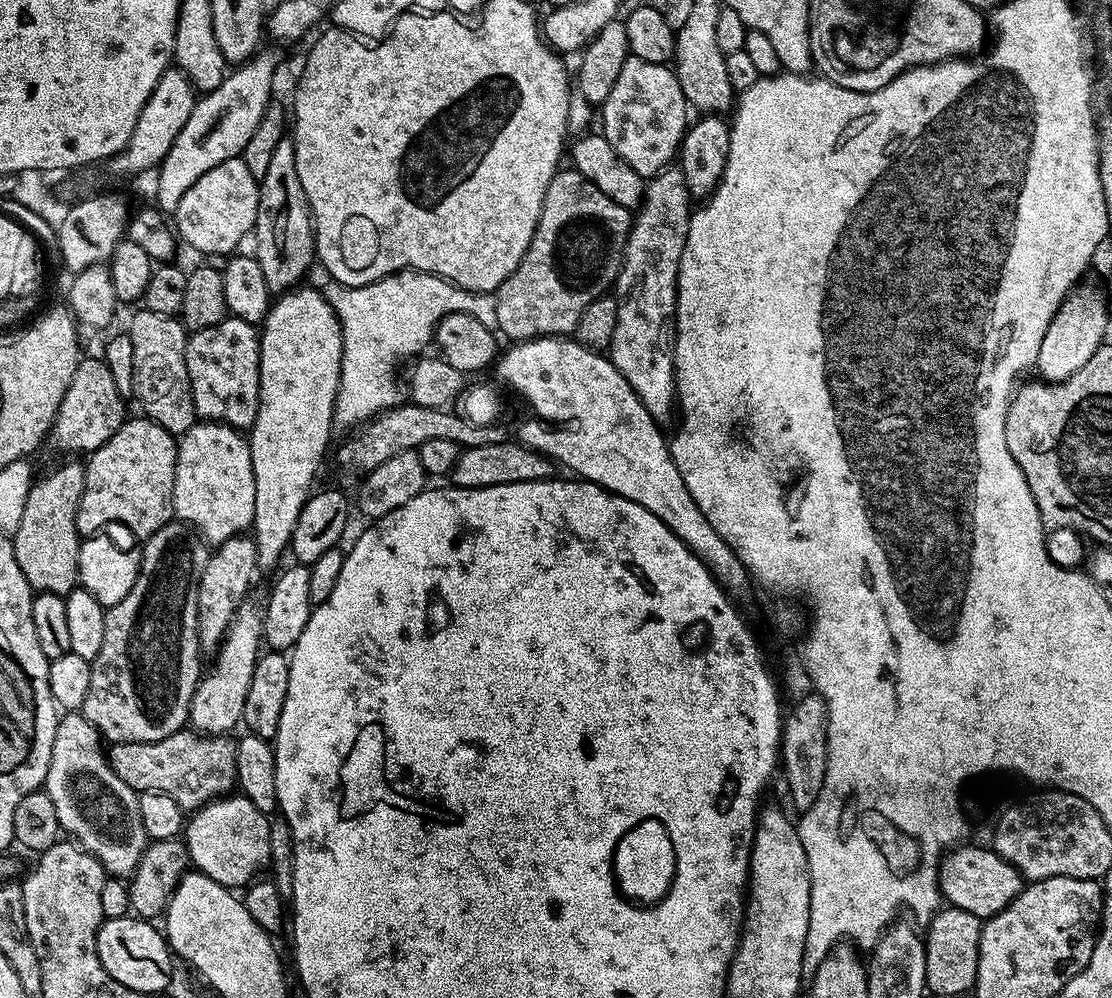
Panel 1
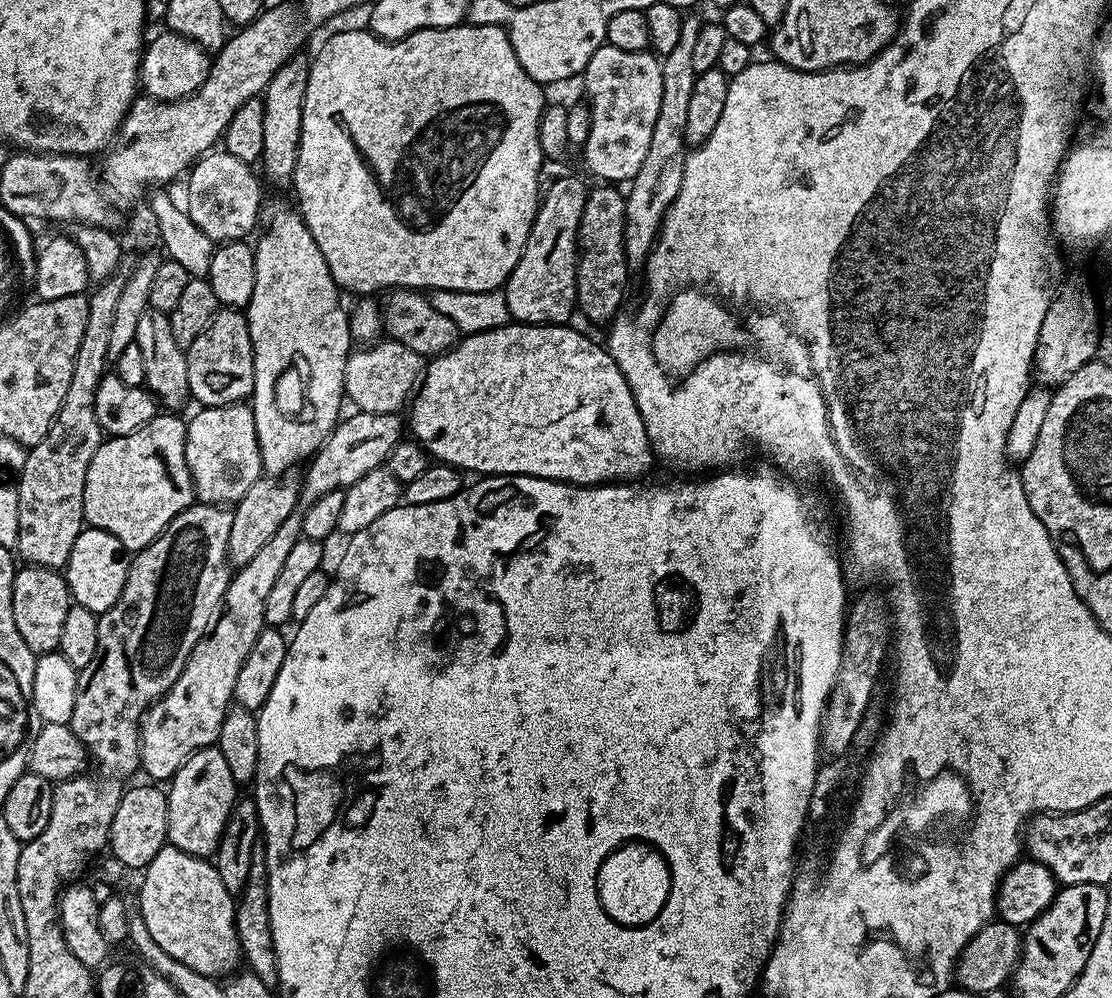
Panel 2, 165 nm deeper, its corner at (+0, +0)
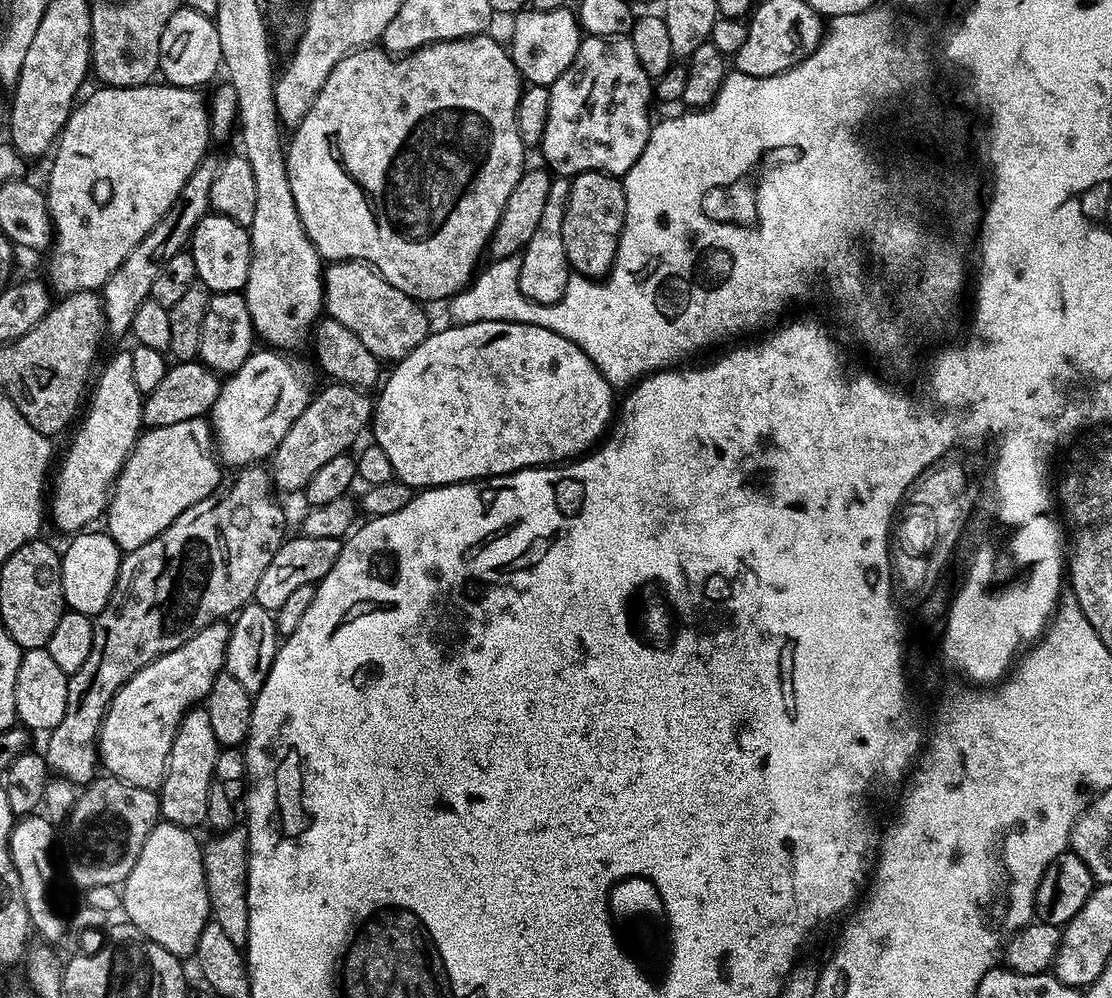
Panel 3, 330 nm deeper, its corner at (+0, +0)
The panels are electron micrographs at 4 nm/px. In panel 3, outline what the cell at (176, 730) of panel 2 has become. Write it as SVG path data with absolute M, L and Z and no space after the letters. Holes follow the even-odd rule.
M224 622L207 624L194 638L178 646L178 650L170 650L142 666L134 678L117 690L98 737L98 760L107 775L134 786L159 789L168 768L170 746L182 718L189 708L207 697L210 686L214 686L214 678L225 671L228 630L229 625Z

